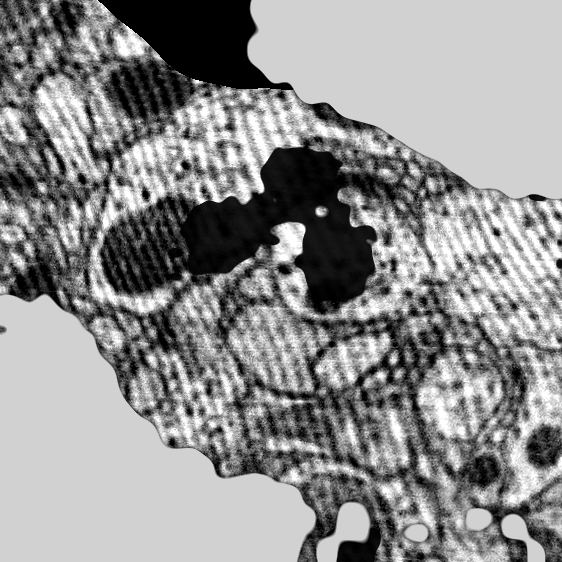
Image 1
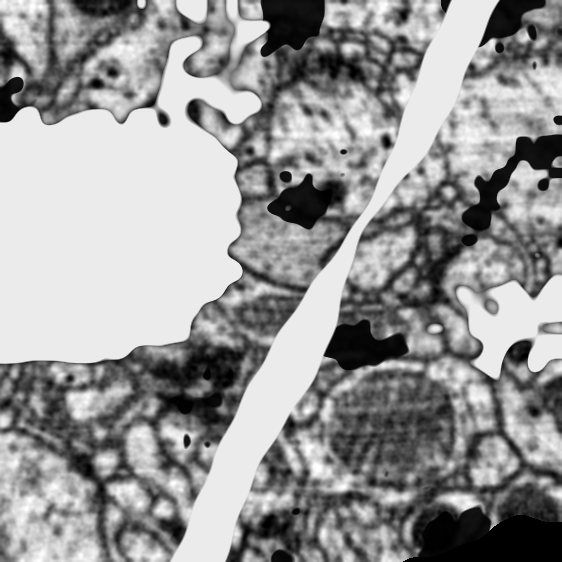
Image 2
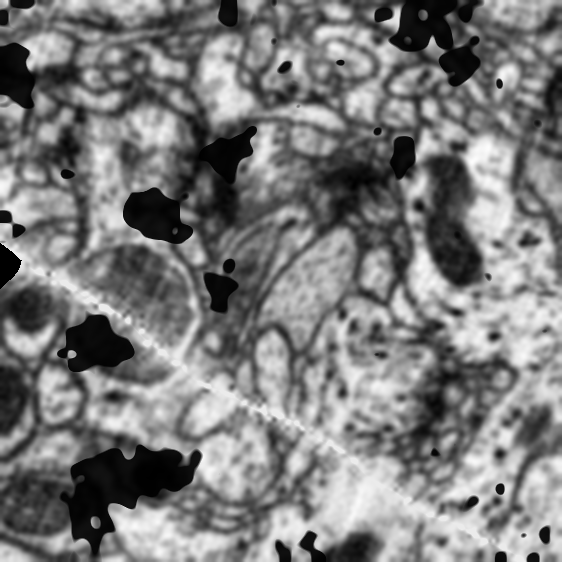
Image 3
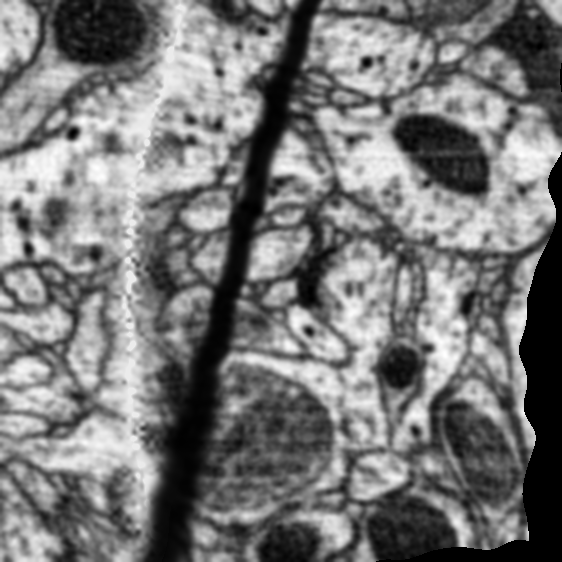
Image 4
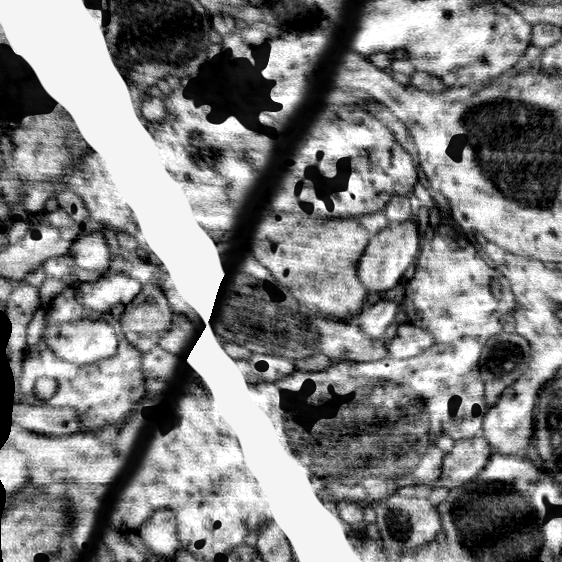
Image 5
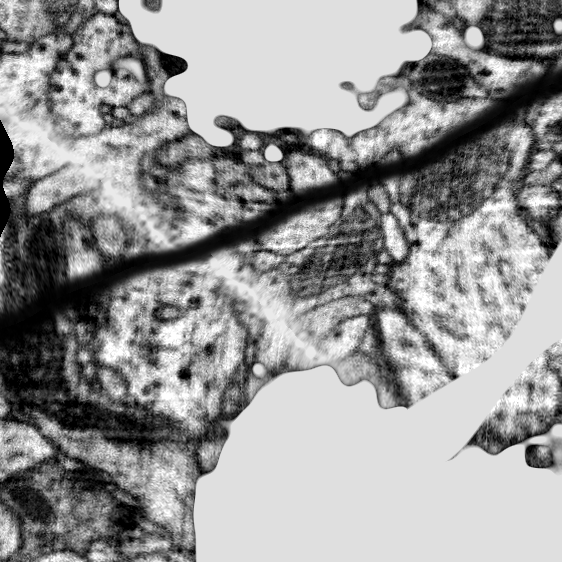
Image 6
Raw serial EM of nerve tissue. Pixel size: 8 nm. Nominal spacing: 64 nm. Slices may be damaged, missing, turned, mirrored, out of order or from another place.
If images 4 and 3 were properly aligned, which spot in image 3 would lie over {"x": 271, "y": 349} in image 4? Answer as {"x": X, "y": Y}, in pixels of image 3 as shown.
{"x": 200, "y": 347}

